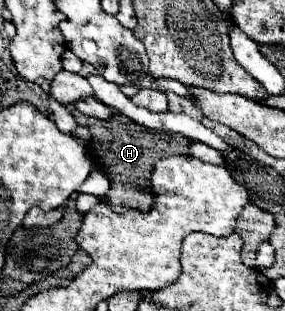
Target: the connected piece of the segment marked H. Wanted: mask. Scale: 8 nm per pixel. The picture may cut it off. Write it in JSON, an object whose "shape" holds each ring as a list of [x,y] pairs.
{"shape":[[[70,107],[70,113],[76,117],[78,125],[86,125],[92,131],[92,143],[88,145],[90,157],[96,157],[98,161],[108,165],[108,179],[112,183],[112,189],[102,195],[102,199],[112,203],[116,213],[124,213],[128,209],[150,211],[156,205],[156,195],[150,191],[150,177],[154,173],[154,165],[170,155],[190,155],[192,139],[188,137],[140,127],[124,115],[116,115],[110,121],[102,121],[86,117],[74,107]]]}

